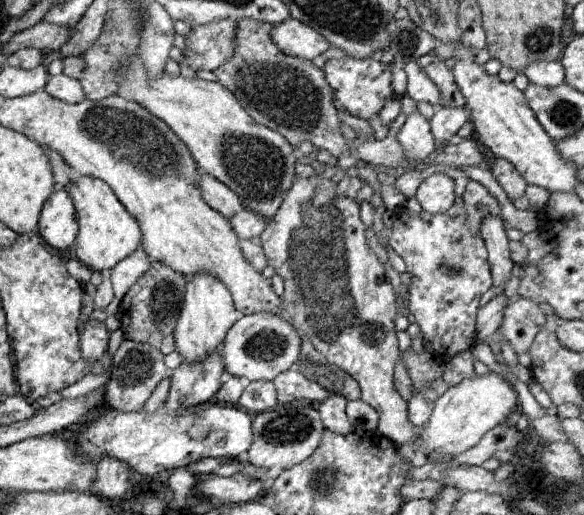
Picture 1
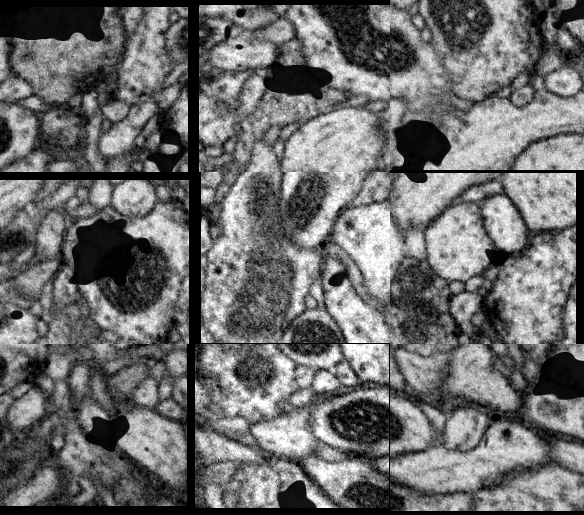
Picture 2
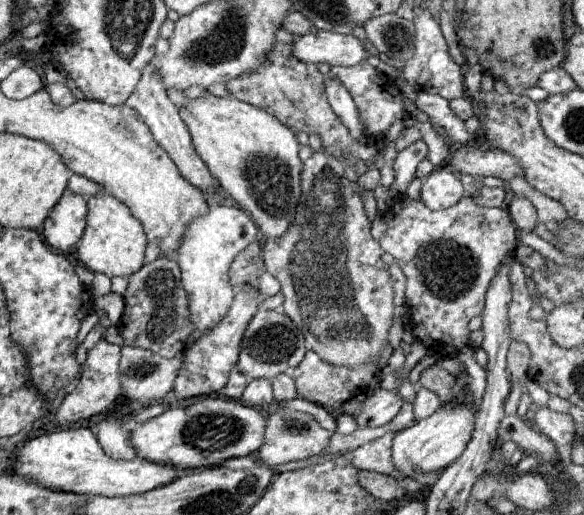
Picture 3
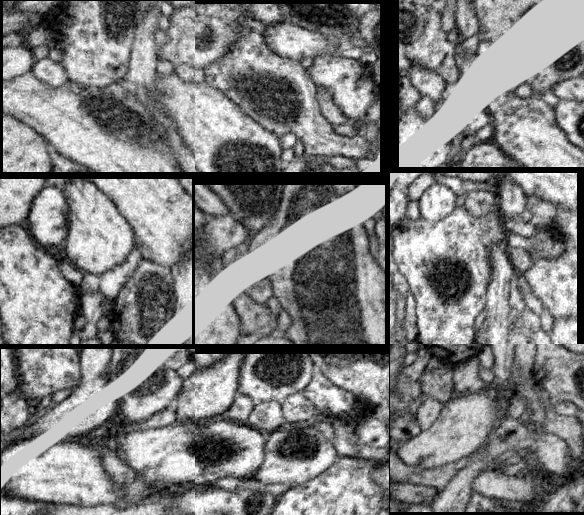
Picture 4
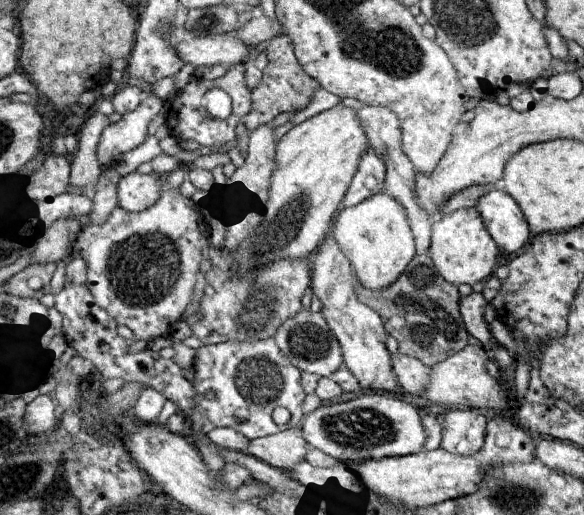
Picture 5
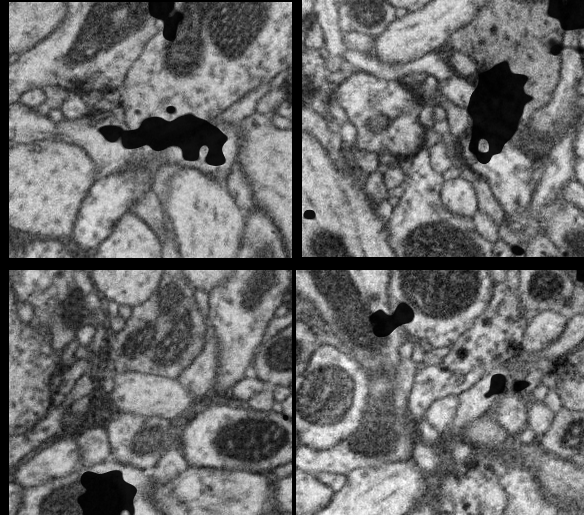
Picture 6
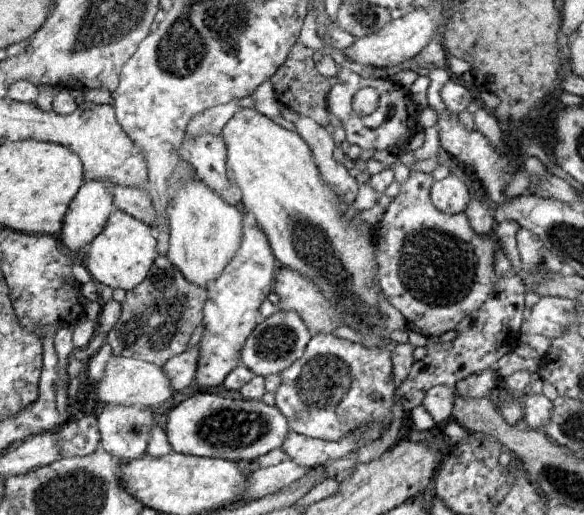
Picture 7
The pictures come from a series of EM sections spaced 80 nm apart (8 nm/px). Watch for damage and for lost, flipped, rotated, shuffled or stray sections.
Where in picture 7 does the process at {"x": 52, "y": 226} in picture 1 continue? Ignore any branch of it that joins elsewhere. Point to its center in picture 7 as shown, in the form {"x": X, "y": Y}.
{"x": 89, "y": 211}

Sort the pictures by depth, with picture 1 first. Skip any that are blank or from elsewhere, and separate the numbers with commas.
1, 4, 3, 2, 5, 7, 6

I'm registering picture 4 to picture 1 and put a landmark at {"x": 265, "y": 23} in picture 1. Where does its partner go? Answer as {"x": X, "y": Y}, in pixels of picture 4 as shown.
{"x": 248, "y": 18}

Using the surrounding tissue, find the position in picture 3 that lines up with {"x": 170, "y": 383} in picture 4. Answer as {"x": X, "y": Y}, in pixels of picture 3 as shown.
{"x": 163, "y": 370}

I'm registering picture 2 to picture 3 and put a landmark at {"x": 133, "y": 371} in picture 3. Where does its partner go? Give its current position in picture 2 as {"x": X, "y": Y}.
{"x": 451, "y": 366}

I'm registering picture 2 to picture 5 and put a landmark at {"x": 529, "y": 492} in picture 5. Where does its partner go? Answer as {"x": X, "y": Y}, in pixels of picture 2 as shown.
{"x": 530, "y": 487}

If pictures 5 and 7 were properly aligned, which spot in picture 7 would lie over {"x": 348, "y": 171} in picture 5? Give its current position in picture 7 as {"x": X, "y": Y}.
{"x": 235, "y": 171}

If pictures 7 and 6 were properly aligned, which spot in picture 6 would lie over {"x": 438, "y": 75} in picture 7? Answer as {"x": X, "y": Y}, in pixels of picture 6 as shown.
{"x": 448, "y": 74}

